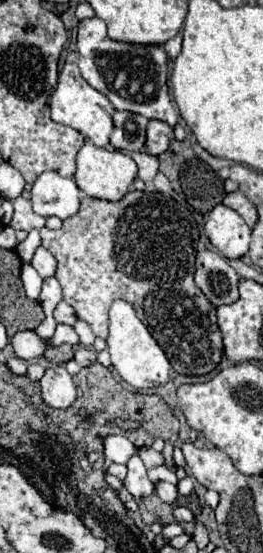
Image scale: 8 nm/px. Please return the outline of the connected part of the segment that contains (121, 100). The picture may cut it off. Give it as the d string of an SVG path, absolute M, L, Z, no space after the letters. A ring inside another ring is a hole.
M91 17L79 23L77 35L79 69L83 79L101 91L115 109L139 113L147 119L159 119L175 127L179 115L175 113L167 91L167 55L163 47L119 43L107 37L107 25L99 17Z

